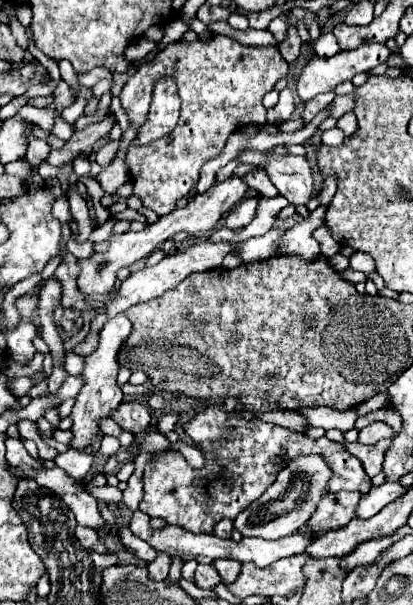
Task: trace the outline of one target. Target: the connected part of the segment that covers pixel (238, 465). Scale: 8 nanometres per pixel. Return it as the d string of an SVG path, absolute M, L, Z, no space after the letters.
M212 404L198 412L184 424L184 432L194 440L194 446L204 454L204 466L192 468L178 450L154 452L144 470L144 498L140 510L150 518L162 518L168 524L178 524L194 534L214 534L214 524L222 518L234 520L246 506L258 500L264 490L276 480L278 472L298 456L318 454L332 470L326 492L362 492L372 488L370 476L364 472L360 460L352 456L344 444L328 438L312 440L298 436L276 424L258 418L244 418L242 414L228 414L224 404Z

